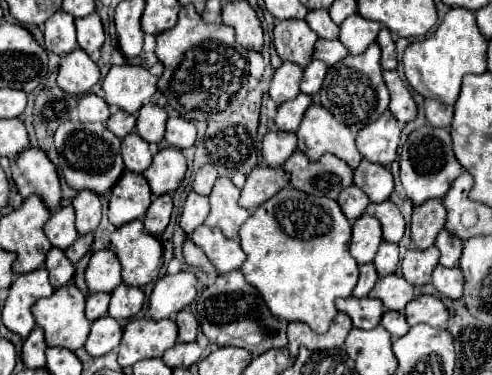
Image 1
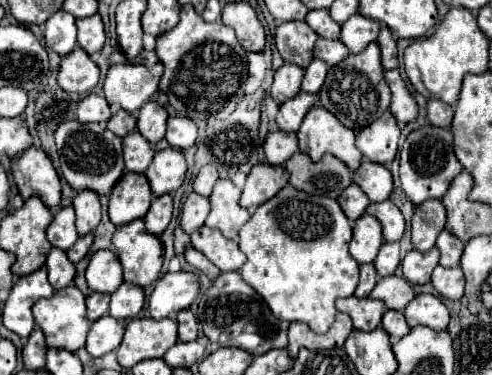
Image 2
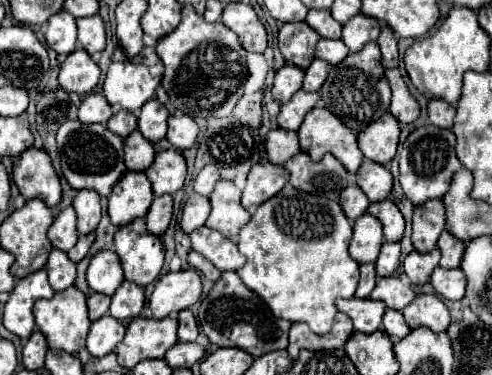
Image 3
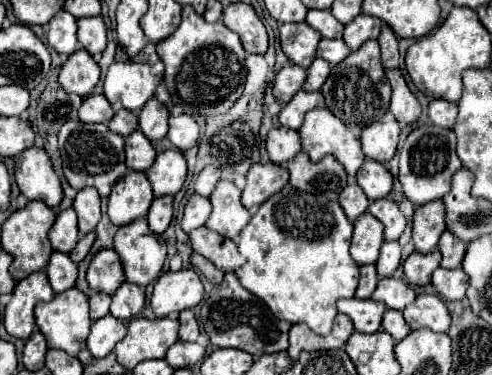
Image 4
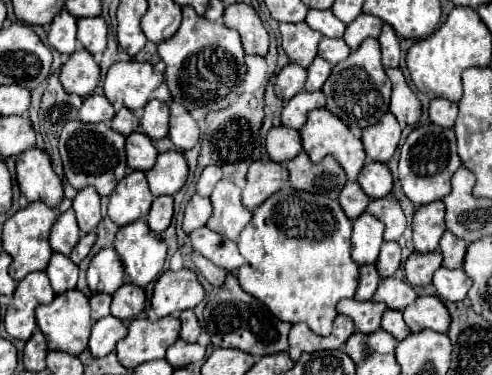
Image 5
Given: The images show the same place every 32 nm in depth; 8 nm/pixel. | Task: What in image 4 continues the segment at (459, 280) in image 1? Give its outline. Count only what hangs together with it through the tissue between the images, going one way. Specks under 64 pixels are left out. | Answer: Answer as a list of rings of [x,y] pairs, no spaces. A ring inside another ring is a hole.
[[[436,268],[432,274],[432,284],[438,290],[438,296],[444,300],[462,300],[466,296],[466,290],[470,286],[470,280],[462,268],[446,270]]]

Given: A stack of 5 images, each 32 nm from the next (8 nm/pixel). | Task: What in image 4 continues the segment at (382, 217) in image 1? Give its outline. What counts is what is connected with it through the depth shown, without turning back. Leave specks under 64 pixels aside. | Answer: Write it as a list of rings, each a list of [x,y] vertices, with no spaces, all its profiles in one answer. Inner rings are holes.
[[[392,198],[374,200],[368,206],[368,212],[382,220],[384,224],[384,240],[398,240],[406,228],[406,218],[400,212],[398,204]]]

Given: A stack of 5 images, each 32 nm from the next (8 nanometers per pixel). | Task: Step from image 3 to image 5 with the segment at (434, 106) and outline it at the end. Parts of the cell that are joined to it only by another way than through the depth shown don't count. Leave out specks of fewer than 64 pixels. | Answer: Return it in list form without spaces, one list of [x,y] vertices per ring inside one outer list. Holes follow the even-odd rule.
[[[434,98],[430,102],[430,120],[438,126],[452,128],[458,116],[458,104],[444,100],[444,98]]]

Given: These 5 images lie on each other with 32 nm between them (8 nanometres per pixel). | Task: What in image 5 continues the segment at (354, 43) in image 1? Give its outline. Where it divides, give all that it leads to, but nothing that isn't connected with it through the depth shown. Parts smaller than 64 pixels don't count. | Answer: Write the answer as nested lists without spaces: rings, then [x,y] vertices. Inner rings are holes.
[[[360,14],[352,24],[346,26],[344,40],[350,46],[350,50],[356,50],[364,38],[378,38],[382,32],[382,20],[372,14]]]

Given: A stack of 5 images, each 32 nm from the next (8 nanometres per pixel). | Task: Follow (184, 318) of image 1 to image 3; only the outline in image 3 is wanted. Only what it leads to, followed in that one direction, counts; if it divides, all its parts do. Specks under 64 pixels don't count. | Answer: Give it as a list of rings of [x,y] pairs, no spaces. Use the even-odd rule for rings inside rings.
[[[184,310],[180,312],[178,316],[178,322],[180,322],[180,328],[178,328],[178,338],[182,342],[194,342],[198,338],[198,324],[196,324],[196,318],[190,310]]]

